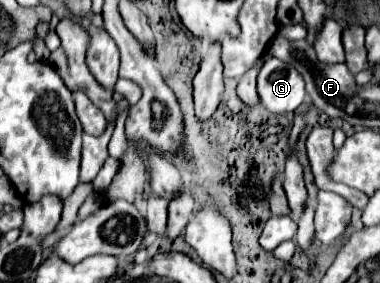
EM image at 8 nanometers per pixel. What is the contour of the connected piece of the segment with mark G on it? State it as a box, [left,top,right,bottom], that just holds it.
[257,58,305,114]

